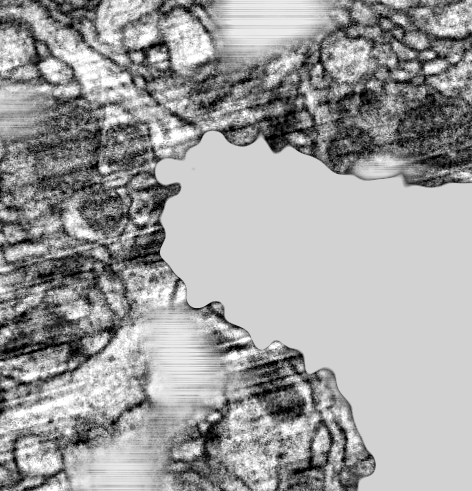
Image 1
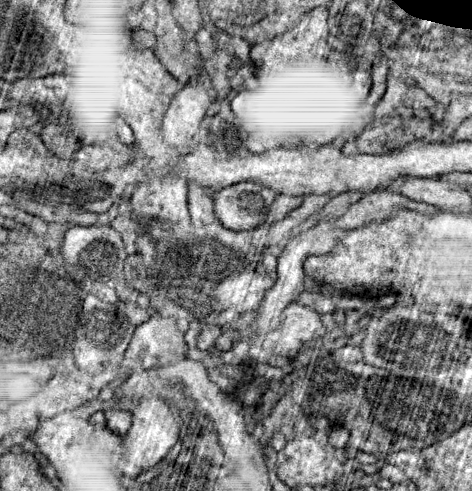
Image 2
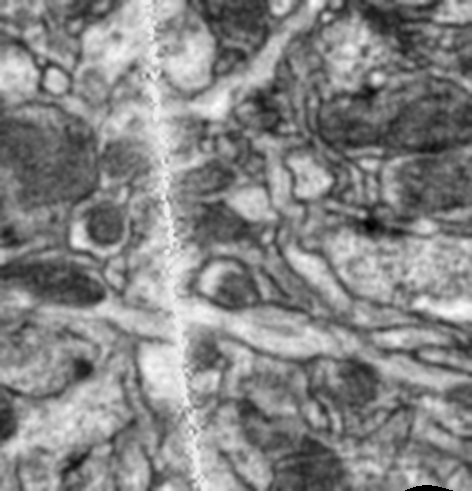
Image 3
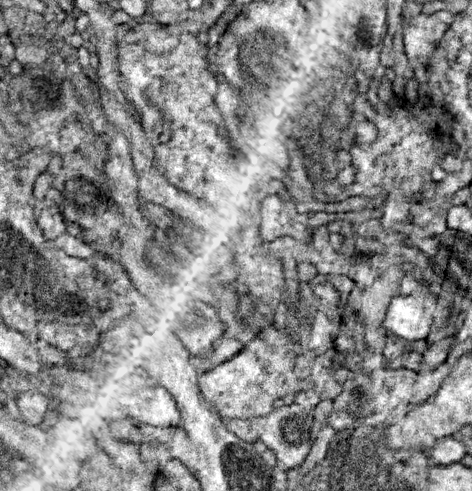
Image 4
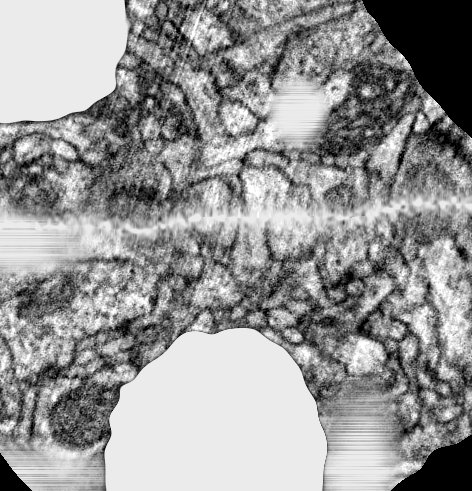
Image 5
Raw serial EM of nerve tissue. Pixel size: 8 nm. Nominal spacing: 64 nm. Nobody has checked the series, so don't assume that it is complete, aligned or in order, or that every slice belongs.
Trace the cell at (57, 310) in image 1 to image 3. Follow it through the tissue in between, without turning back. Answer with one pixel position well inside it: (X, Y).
(104, 334)

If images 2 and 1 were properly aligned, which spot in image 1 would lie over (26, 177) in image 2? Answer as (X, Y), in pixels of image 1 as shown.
(14, 276)

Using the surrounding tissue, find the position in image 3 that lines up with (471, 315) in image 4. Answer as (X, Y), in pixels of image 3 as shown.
(180, 10)

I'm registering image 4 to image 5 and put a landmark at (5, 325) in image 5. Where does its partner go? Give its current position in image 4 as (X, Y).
(145, 69)

